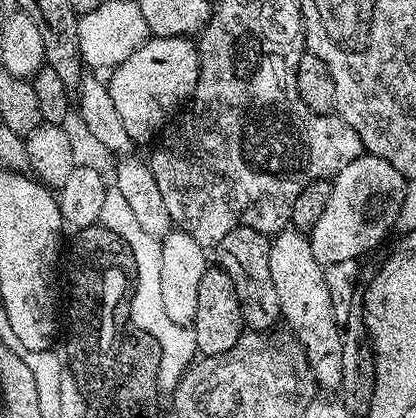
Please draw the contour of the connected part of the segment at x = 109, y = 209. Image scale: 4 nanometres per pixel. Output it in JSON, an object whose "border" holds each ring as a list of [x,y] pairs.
{"border":[[[109,186],[106,193],[106,201],[102,204],[99,226],[110,229],[110,233],[118,233],[122,241],[132,251],[132,256],[136,262],[136,277],[134,284],[138,286],[136,299],[133,304],[133,315],[136,323],[140,327],[148,327],[147,332],[150,337],[158,340],[161,346],[161,364],[158,365],[158,385],[161,392],[175,392],[176,386],[180,383],[180,378],[185,375],[188,368],[197,362],[198,352],[196,350],[196,338],[191,326],[183,323],[176,323],[170,313],[166,313],[164,302],[162,302],[162,249],[160,239],[155,235],[146,233],[142,229],[142,224],[134,217],[134,212],[130,210],[130,205],[126,197],[116,186]]]}

